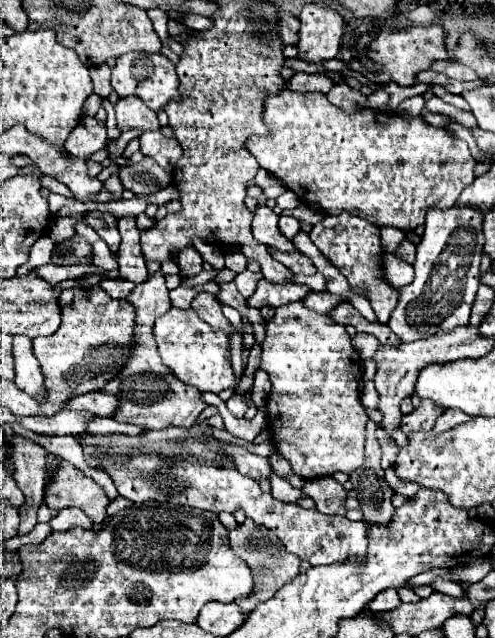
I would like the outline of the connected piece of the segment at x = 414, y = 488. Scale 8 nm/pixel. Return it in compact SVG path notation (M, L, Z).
M393 467L385 469L385 479L387 479L389 487L391 487L395 493L401 493L401 495L407 495L407 497L415 495L415 493L421 489L421 485L415 485L415 483L411 483L411 481L403 481L403 479L399 479L397 473L393 471Z

